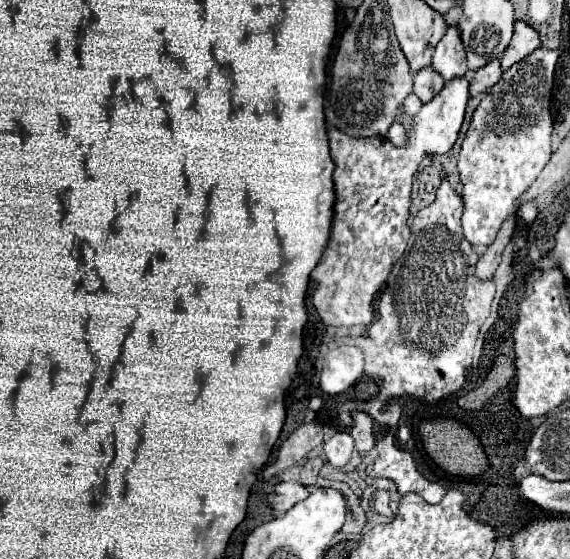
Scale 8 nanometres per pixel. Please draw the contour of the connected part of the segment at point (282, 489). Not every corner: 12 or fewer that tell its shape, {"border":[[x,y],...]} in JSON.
{"border":[[279,482],[267,496],[275,516],[301,502],[309,490],[297,482]]}

